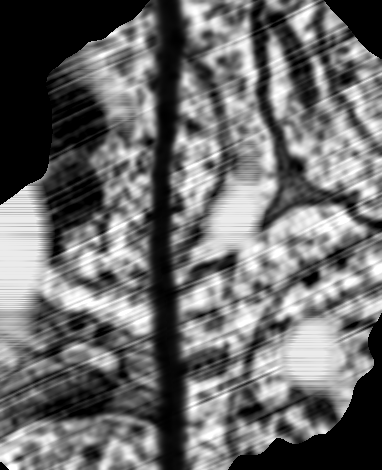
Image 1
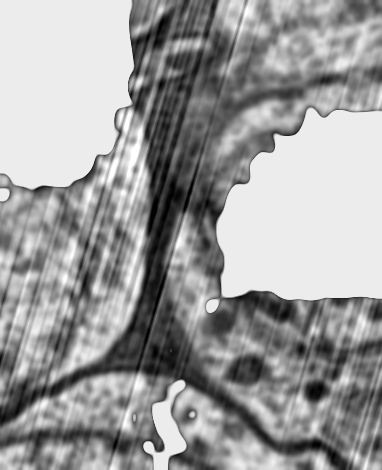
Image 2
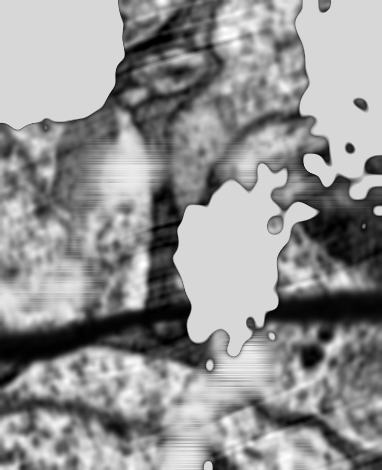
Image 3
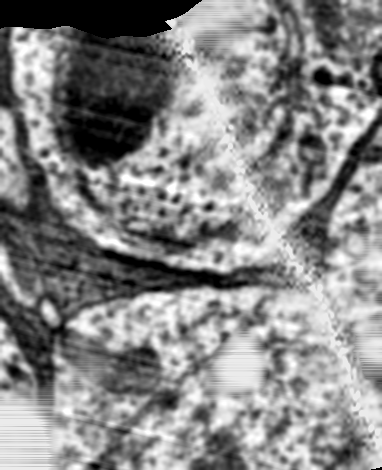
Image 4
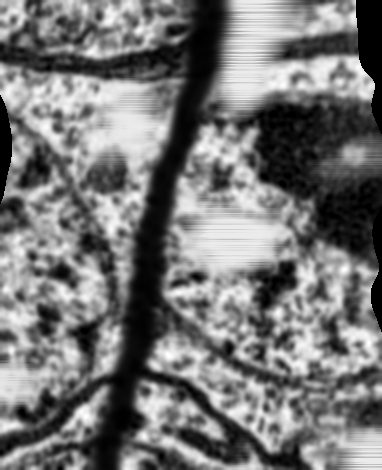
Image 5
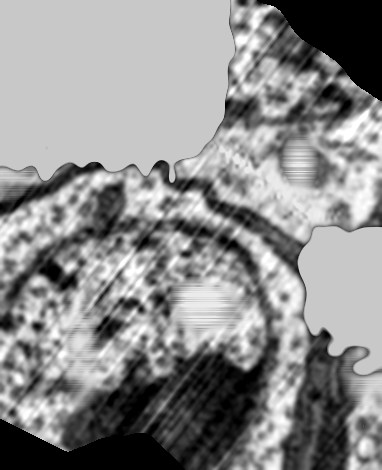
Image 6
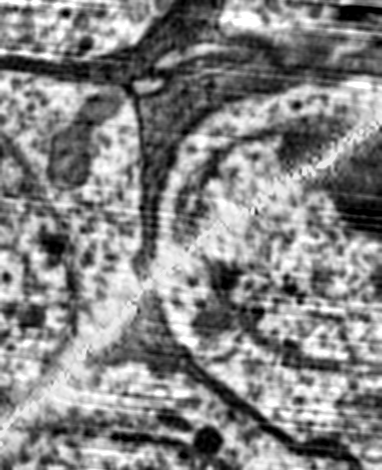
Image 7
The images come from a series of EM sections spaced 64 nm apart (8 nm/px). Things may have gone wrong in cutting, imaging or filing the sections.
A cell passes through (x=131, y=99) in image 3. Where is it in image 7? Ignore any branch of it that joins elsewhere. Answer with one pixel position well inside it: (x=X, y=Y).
(x=150, y=83)

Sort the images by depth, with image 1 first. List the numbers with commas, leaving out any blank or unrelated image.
1, 5, 6, 7, 4, 2, 3

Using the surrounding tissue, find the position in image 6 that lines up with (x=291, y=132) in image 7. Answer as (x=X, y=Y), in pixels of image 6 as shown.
(x=251, y=386)

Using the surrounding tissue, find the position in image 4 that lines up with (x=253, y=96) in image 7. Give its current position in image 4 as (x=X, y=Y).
(x=42, y=196)

